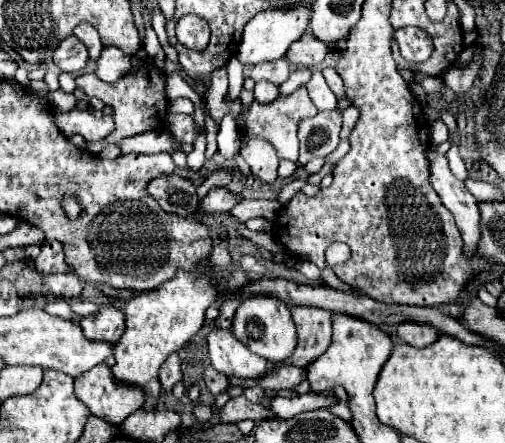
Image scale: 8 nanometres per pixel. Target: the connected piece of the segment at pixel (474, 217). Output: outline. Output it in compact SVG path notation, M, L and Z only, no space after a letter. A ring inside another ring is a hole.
M428 152L430 160L430 184L442 198L442 204L454 214L456 226L462 232L464 254L472 256L480 240L480 212L476 198L466 190L448 168L448 158L438 152Z

